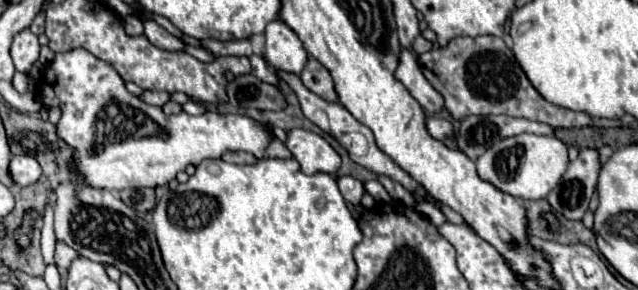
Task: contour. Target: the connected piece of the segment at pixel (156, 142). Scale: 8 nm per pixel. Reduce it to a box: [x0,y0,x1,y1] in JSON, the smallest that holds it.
[41,49,273,191]

